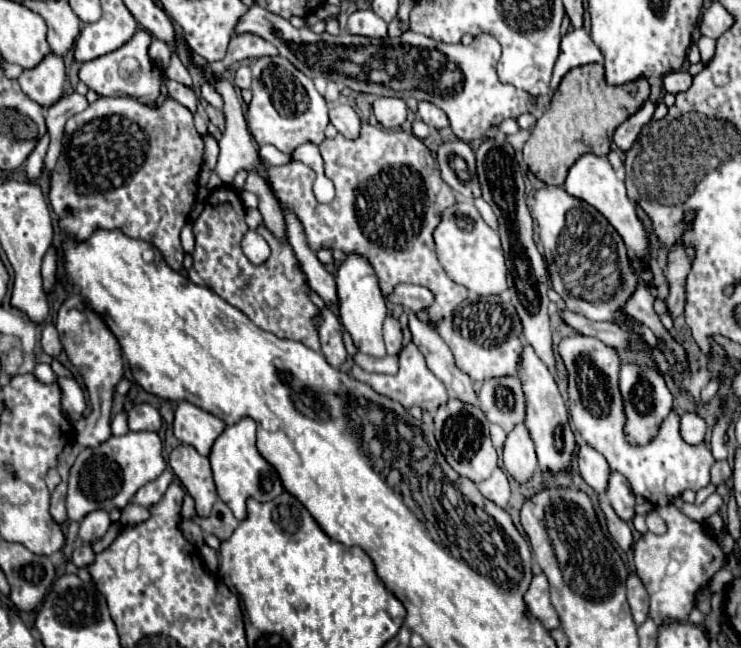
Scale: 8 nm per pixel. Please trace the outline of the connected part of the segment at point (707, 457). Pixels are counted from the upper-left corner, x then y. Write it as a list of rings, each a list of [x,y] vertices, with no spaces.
[[[573,335],[559,343],[559,353],[569,369],[569,413],[573,425],[581,433],[583,441],[595,447],[609,463],[611,471],[621,473],[631,483],[635,495],[645,497],[657,507],[669,505],[685,489],[699,491],[709,483],[709,471],[715,463],[711,451],[701,443],[697,447],[687,445],[679,435],[679,415],[671,415],[661,423],[659,435],[653,443],[633,447],[623,437],[623,399],[617,387],[619,357],[613,347],[607,347],[595,337]]]

